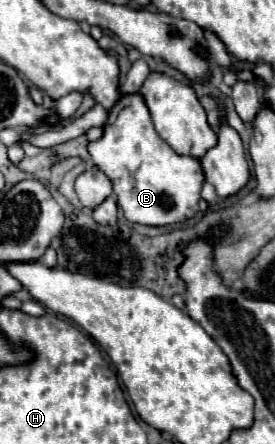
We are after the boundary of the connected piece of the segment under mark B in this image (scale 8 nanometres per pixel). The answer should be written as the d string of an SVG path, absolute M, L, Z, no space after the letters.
M140 92L122 94L104 124L100 140L88 144L92 162L112 180L124 218L144 226L168 226L190 220L198 212L204 172L200 162L178 156L158 134Z

